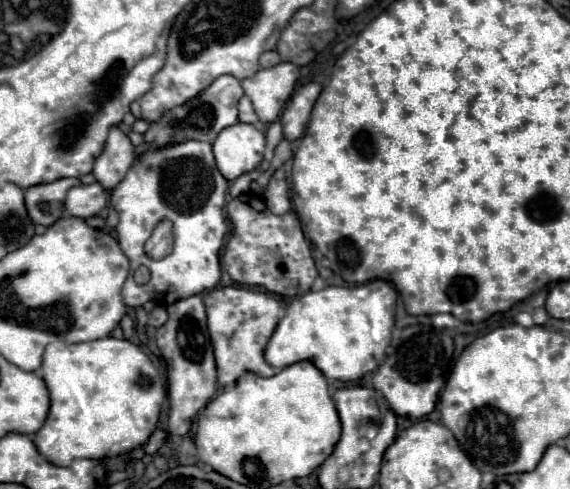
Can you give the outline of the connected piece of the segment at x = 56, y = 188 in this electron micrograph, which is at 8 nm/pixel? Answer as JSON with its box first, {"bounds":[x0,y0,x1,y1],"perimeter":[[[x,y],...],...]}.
{"bounds":[24,179,80,227],"perimeter":[[[58,179],[54,183],[34,185],[24,191],[26,209],[34,223],[50,227],[54,221],[62,217],[64,211],[64,197],[70,187],[80,185],[78,179]]]}

